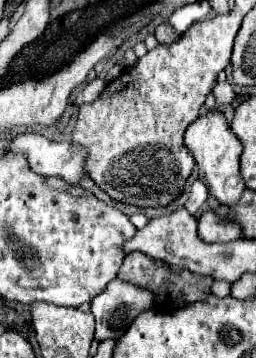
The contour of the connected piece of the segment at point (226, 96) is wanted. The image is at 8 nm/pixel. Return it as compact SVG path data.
M218 83L218 85L214 87L214 97L216 97L216 105L218 105L218 107L232 103L234 91L232 91L230 83Z

